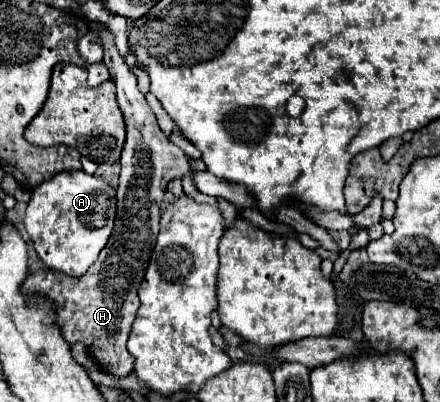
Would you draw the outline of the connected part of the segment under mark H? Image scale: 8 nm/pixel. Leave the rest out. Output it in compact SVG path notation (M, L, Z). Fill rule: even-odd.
M91 21L91 29L97 31L97 35L101 35L101 43L105 47L103 63L107 65L107 69L111 73L111 81L117 87L117 103L119 103L121 113L125 117L125 129L127 129L127 141L123 145L123 153L121 153L121 173L119 173L119 187L117 187L117 219L115 219L113 235L109 237L109 243L101 251L99 259L89 267L89 271L83 277L75 279L75 277L69 277L65 273L51 271L51 269L33 271L29 275L29 279L25 281L25 291L37 291L37 293L43 293L45 297L55 301L55 305L57 305L57 325L61 327L63 337L69 341L69 345L79 343L79 341L85 343L91 349L93 359L99 363L99 367L103 371L111 371L111 373L115 373L119 377L125 377L133 369L133 357L129 355L125 343L127 343L135 313L139 309L137 289L139 289L139 285L143 281L149 257L151 257L153 247L157 243L157 231L159 231L159 219L161 219L161 207L159 205L163 203L163 195L167 193L167 183L189 171L189 165L187 165L189 157L179 147L175 147L167 139L167 135L159 129L157 119L155 119L151 107L147 105L145 95L137 87L135 73L131 71L131 67L123 61L123 57L115 49L113 35L107 31L107 27L103 23Z

